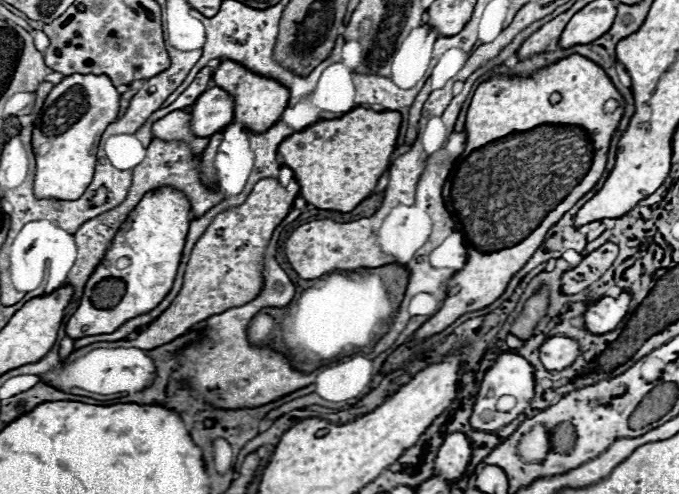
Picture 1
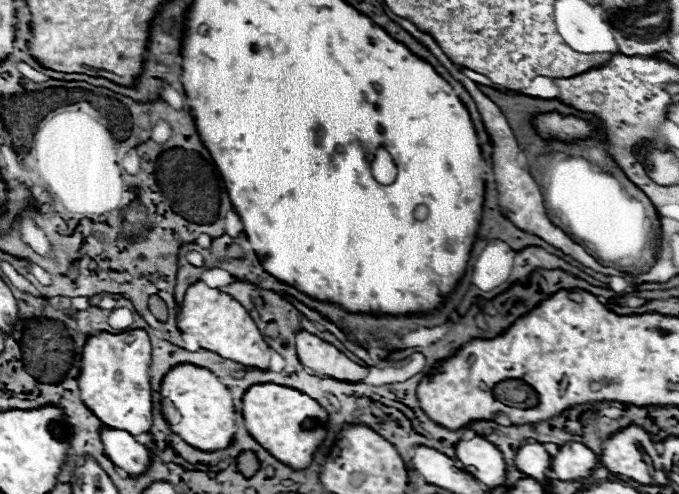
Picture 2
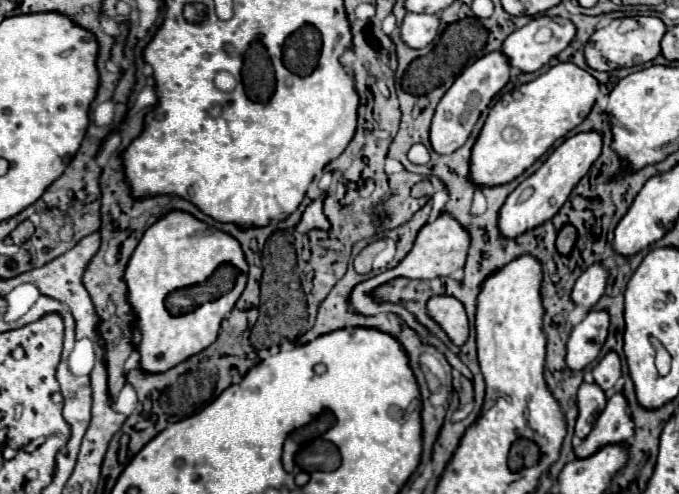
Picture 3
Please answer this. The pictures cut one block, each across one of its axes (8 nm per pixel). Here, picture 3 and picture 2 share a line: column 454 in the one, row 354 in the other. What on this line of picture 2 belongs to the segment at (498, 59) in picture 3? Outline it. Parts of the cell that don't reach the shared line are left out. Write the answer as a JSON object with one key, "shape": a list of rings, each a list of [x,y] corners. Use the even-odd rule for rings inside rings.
{"shape":[[[144,330],[122,334],[100,332],[90,336],[80,356],[80,398],[108,426],[128,430],[130,434],[148,432],[152,426],[152,390],[148,380],[150,368],[150,338]]]}

